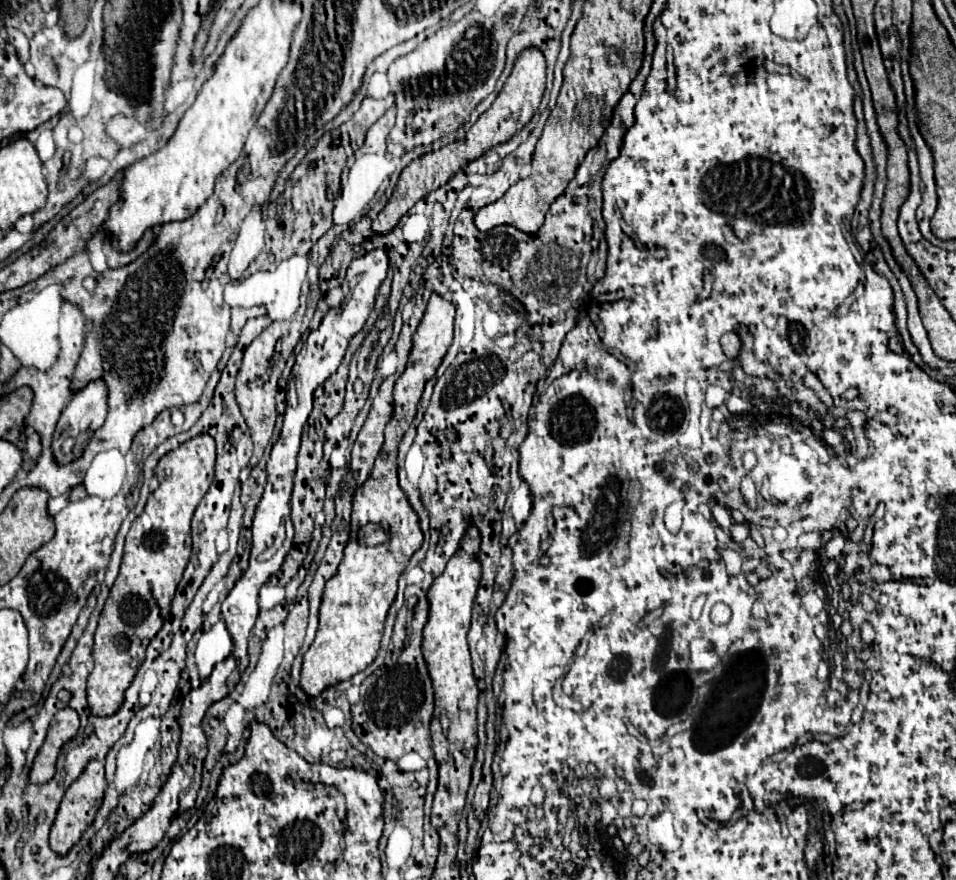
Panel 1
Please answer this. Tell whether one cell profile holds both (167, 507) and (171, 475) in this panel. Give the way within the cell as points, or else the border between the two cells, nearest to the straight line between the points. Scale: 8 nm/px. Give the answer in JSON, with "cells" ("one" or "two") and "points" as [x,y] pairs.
{"cells":"one","points":[[177,491]]}

